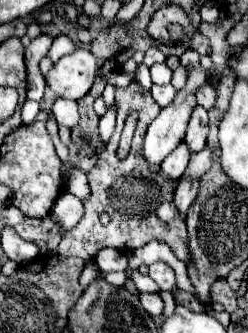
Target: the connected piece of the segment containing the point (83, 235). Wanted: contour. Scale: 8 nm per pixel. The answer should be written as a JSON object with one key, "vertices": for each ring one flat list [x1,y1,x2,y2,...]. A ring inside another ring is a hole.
{"vertices":[[136,80,126,86,118,88,116,86,116,132,112,140,106,144,106,148,100,152,96,166,88,172,88,182,90,182,90,196,84,198,84,216,82,220,64,234,58,254,62,256,78,256,82,260,92,260,102,248,116,248,122,252,132,252,140,246,144,246,150,240,164,240,166,244,172,246,174,254,184,262,192,262,192,254,188,250,188,230,184,220,180,218,172,194,176,188,176,182,166,182,166,178,160,178,158,172,148,170,144,166,144,158,140,158,140,146,146,134,148,124,158,116,160,106,154,102,152,94,144,90],[130,108,138,110,138,126,132,138,132,148,126,160,116,158,116,142,120,138,122,130,122,116,128,114],[108,212,112,222,108,226,100,224,100,214]]}

